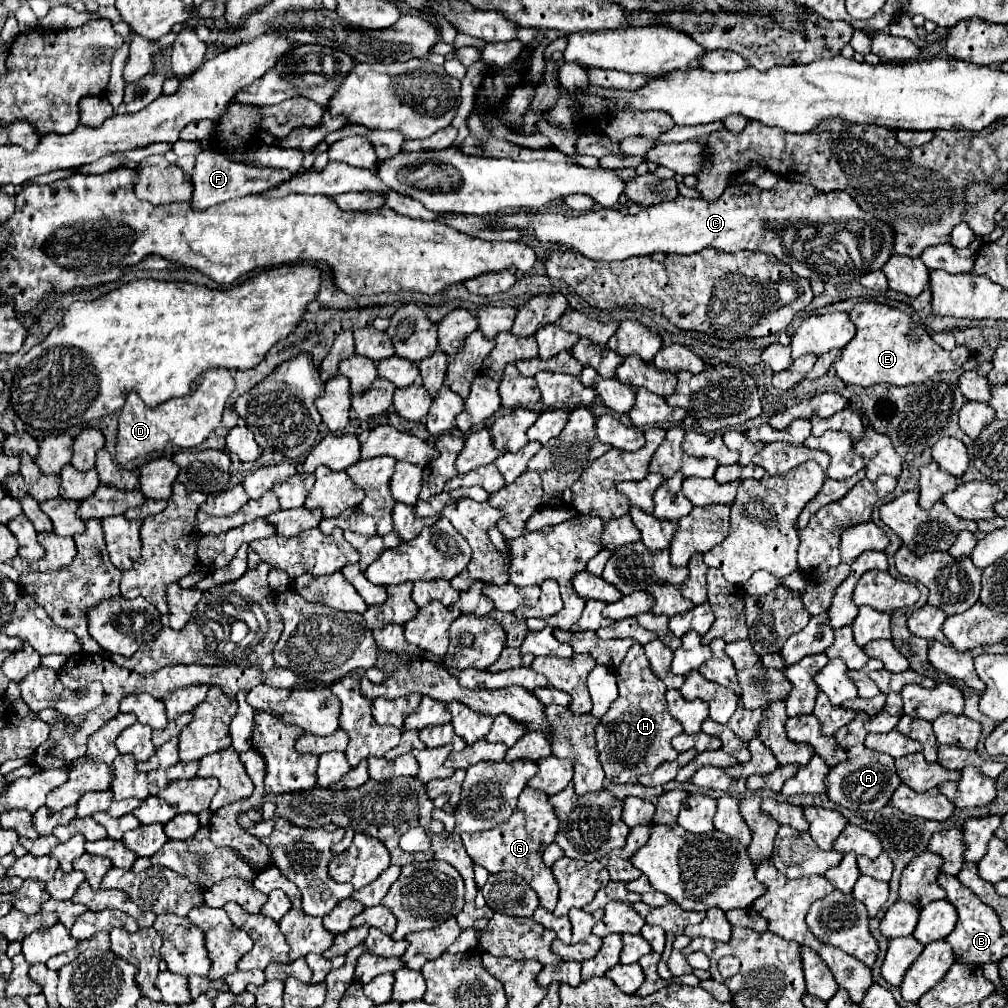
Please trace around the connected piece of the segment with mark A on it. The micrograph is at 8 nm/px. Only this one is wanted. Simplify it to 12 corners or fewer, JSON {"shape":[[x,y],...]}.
{"shape":[[859,712],[833,736],[847,760],[827,774],[829,800],[881,810],[899,788],[893,758],[863,746]]}

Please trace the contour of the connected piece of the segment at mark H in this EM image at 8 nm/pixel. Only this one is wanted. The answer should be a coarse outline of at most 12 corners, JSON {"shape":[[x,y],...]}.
{"shape":[[641,644],[595,728],[605,776],[635,782],[677,758],[683,726]]}

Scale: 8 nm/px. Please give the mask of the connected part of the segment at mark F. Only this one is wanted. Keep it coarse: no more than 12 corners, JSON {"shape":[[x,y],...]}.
{"shape":[[178,140],[194,154],[191,208],[259,194],[289,180],[289,170],[229,160],[199,142]]}

